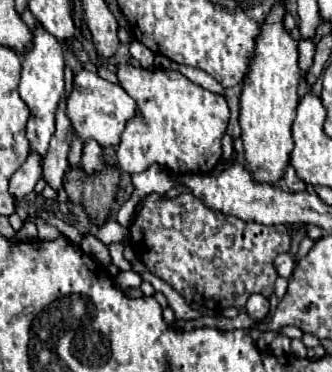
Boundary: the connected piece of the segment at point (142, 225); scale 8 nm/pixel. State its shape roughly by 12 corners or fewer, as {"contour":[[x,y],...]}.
{"contour":[[189,194],[129,224],[149,272],[213,312],[269,298],[287,226]]}

